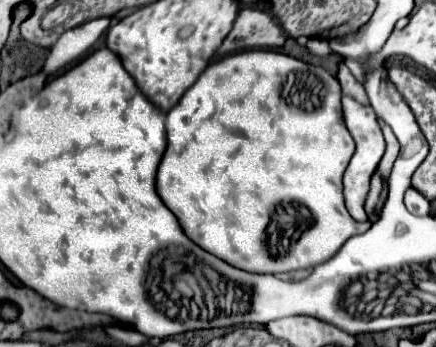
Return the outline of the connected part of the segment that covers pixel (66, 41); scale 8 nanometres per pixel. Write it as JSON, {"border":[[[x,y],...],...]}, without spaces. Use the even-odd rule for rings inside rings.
{"border":[[[98,18],[64,32],[58,38],[58,42],[52,46],[50,56],[46,58],[46,64],[44,64],[44,72],[56,74],[68,62],[78,60],[108,26],[110,26],[110,18]]]}

